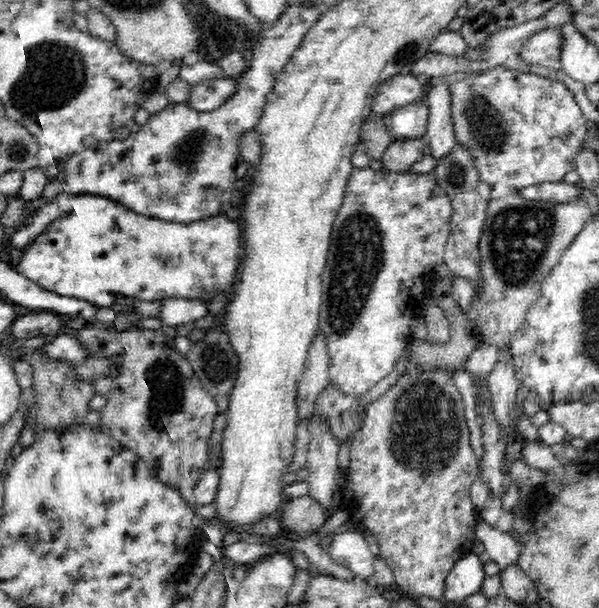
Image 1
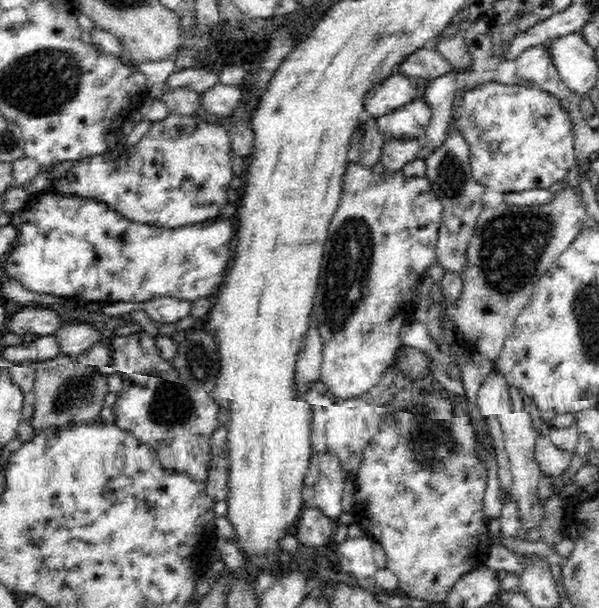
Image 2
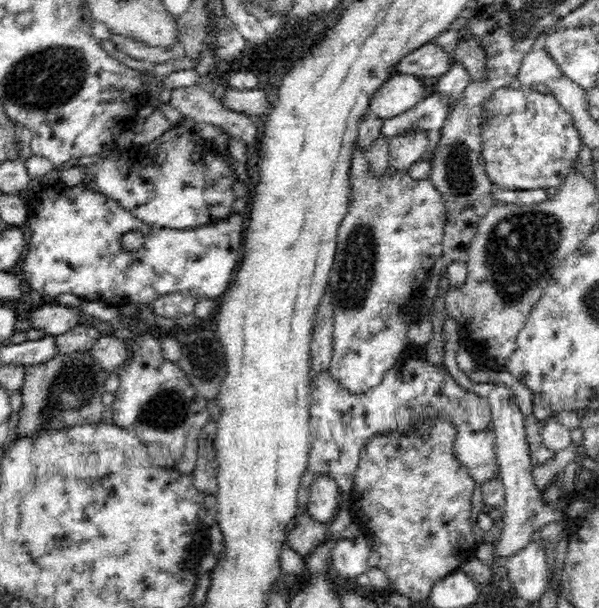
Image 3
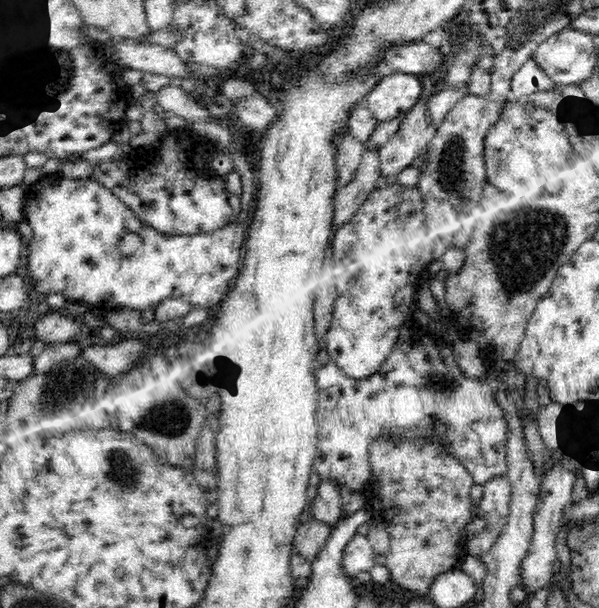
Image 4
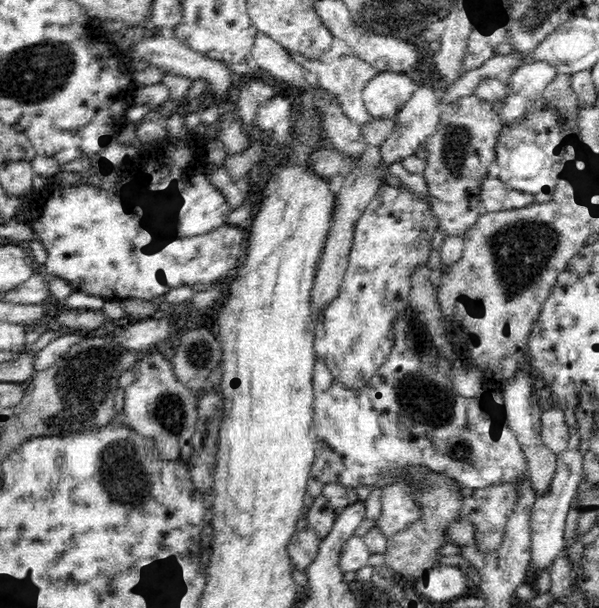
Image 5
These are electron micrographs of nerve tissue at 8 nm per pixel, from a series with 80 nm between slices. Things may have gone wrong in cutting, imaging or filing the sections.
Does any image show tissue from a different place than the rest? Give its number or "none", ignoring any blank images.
none

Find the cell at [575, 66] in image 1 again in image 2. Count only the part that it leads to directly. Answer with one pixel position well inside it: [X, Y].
[575, 59]

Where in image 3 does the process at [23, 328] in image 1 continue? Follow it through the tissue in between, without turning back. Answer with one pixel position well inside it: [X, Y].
[56, 319]

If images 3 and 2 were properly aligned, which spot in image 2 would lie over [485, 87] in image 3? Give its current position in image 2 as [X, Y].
[477, 87]

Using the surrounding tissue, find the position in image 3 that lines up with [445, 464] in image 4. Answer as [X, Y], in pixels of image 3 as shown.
[442, 471]

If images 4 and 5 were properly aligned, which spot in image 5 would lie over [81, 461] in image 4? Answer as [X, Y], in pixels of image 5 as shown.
[80, 462]

